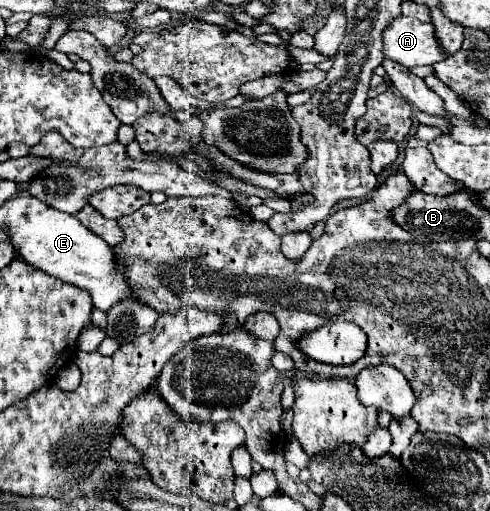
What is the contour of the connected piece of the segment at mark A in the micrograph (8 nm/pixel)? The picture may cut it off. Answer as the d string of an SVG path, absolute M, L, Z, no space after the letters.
M406 16L396 18L384 32L384 54L406 68L436 64L450 54L440 50L440 42L436 42L434 26L428 22L418 22Z

